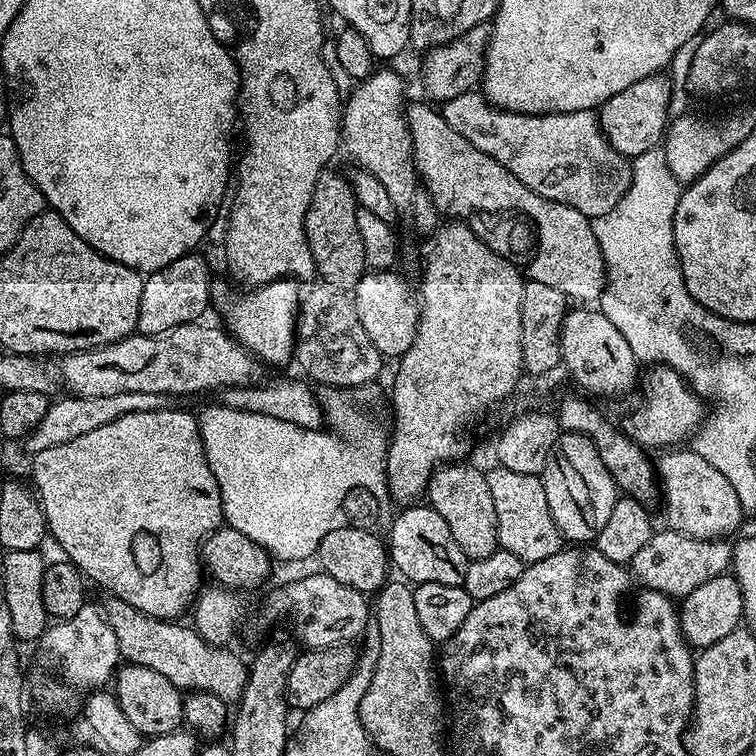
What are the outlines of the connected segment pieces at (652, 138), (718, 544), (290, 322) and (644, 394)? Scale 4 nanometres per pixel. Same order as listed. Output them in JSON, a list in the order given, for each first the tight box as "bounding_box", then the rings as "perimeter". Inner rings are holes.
[{"bounding_box":[600,74,672,158],"perimeter":[[[657,74],[642,78],[634,82],[634,86],[626,86],[626,90],[614,94],[614,98],[600,105],[600,129],[610,146],[618,150],[618,154],[635,158],[663,141],[670,123],[668,107],[672,104],[672,88],[666,77],[667,75]]]},{"bounding_box":[630,531,734,598],"perimeter":[[[653,531],[650,542],[646,542],[646,546],[642,546],[632,559],[630,571],[643,587],[673,598],[683,598],[697,590],[698,586],[729,571],[734,549],[728,545],[727,539],[703,540],[690,538],[681,532],[663,531]]]},{"bounding_box":[211,278,301,365],"perimeter":[[[291,278],[275,280],[261,284],[259,288],[240,290],[235,296],[232,293],[233,285],[224,280],[213,279],[211,298],[214,308],[224,315],[223,327],[247,352],[265,365],[284,364],[287,360],[289,363],[296,347],[296,317],[300,315],[301,285]]]},{"bounding_box":[622,366,706,450],"perimeter":[[[652,366],[643,373],[639,385],[640,405],[629,414],[622,424],[624,435],[645,450],[668,450],[689,439],[706,419],[705,401],[692,391],[687,380],[667,366]]]}]

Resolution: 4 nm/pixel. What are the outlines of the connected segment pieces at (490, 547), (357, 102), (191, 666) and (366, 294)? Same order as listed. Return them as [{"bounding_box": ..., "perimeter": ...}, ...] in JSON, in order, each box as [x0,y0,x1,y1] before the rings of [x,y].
[{"bounding_box":[426,462,499,560],"perimeter":[[[449,462],[438,467],[428,483],[426,498],[429,505],[441,514],[450,526],[454,540],[468,560],[477,560],[486,558],[499,547],[496,509],[485,471],[464,463]]]},{"bounding_box":[340,66,418,214],"perimeter":[[[388,66],[380,67],[373,70],[365,80],[359,81],[343,101],[340,118],[342,148],[345,153],[348,151],[352,155],[357,169],[374,174],[374,178],[382,182],[397,213],[408,214],[412,211],[412,199],[418,190],[418,177],[412,157],[404,80],[398,73],[391,72]]]},{"bounding_box":[102,596,249,702],"perimeter":[[[110,596],[102,611],[115,637],[118,638],[120,657],[127,663],[150,667],[168,678],[176,688],[218,694],[225,702],[239,701],[248,681],[249,665],[224,646],[208,644],[196,630],[174,620],[160,620],[137,607],[130,606],[124,599]]]},{"bounding_box":[351,270,420,358],"perimeter":[[[368,270],[351,289],[354,310],[358,310],[358,319],[366,330],[370,342],[378,346],[381,356],[399,358],[410,350],[416,337],[420,321],[420,304],[417,293],[396,273],[396,270]]]}]

